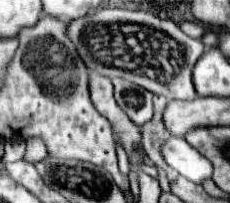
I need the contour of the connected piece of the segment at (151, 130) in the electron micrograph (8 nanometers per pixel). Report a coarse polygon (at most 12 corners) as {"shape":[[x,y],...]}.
{"shape":[[154,96],[154,118],[140,128],[142,146],[166,170],[168,180],[176,178],[162,146],[170,132],[162,126],[166,98]]}

